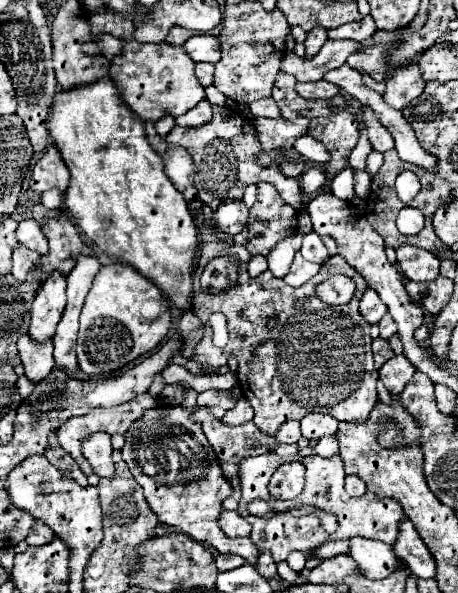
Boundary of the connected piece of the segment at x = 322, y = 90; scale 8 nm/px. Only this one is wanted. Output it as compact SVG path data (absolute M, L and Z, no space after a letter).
M319 80L319 82L311 82L311 84L299 84L295 86L297 94L307 98L307 100L327 100L333 98L335 94L339 94L339 88L327 80Z

